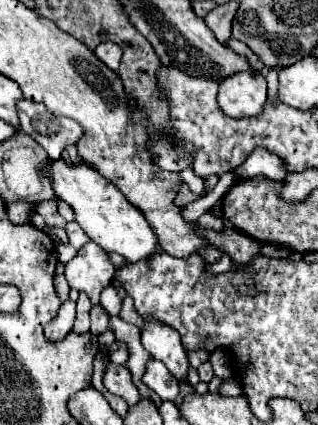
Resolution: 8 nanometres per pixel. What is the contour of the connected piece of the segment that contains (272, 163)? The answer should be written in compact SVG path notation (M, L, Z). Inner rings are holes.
M258 146L250 152L250 156L244 160L244 164L240 164L234 172L236 172L238 180L240 178L252 178L258 174L264 174L266 178L272 178L272 180L280 180L288 174L288 166L274 152Z

